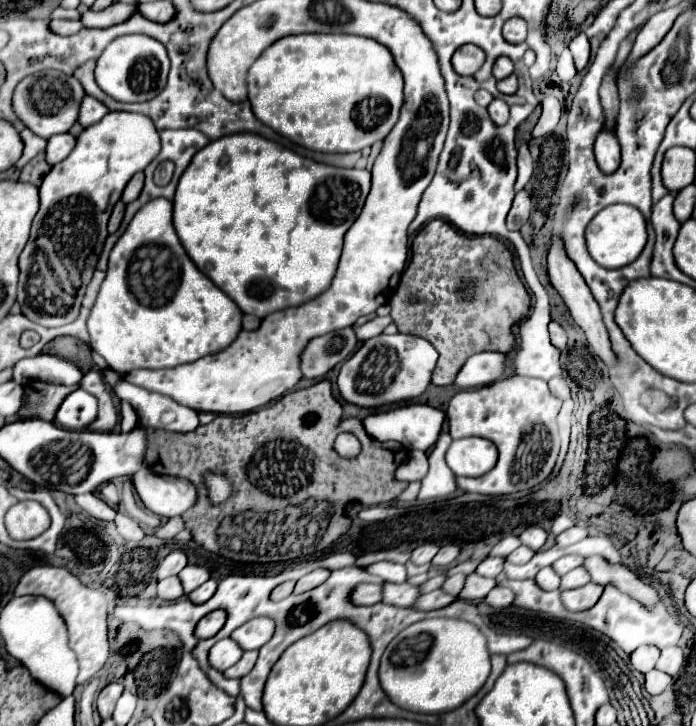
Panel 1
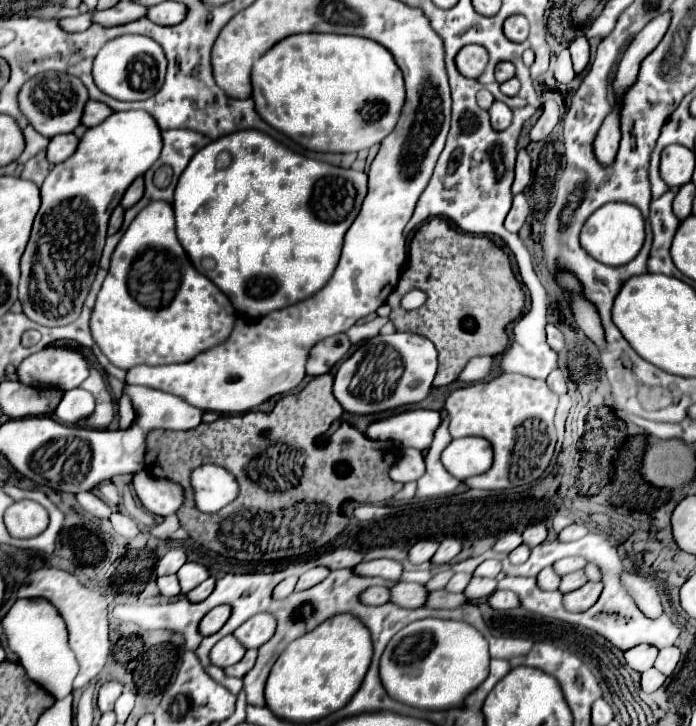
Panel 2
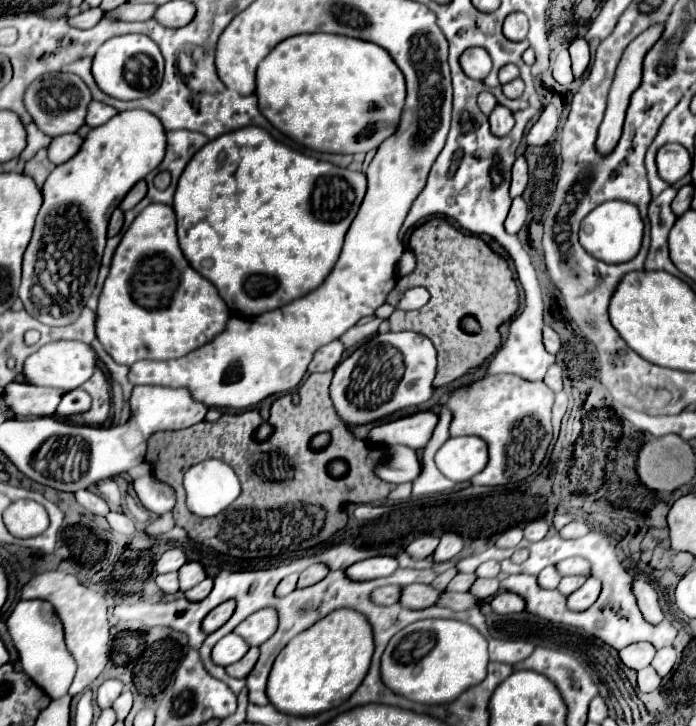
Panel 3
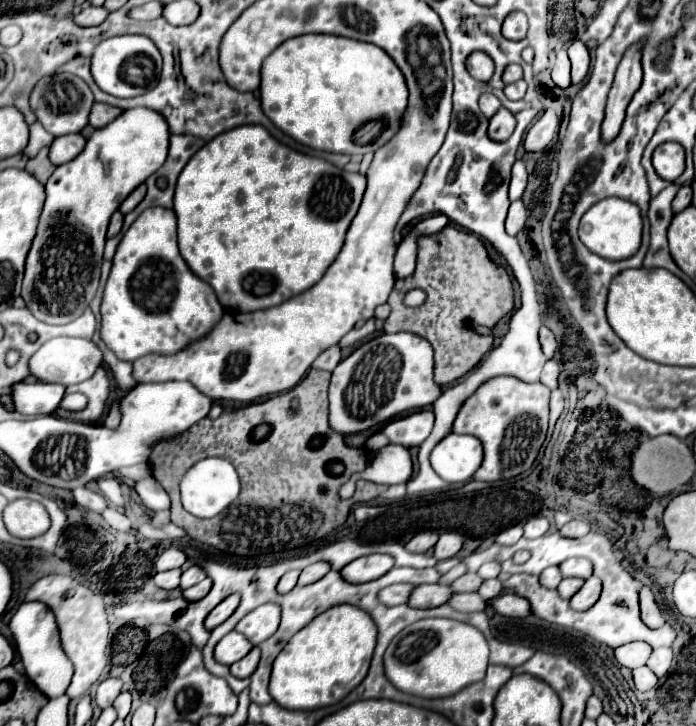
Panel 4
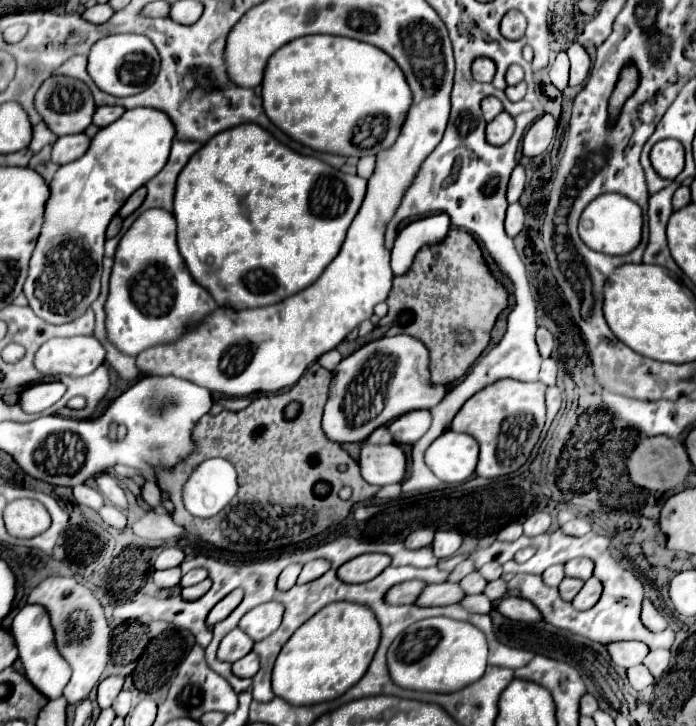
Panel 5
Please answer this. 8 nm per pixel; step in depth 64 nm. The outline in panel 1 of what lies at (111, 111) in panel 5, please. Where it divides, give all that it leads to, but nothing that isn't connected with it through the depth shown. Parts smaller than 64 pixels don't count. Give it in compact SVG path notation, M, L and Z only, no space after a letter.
M84 96L82 104L80 104L78 122L80 122L84 128L86 128L86 126L92 126L92 124L96 124L106 112L108 112L108 108L106 108L100 100L96 100L96 98L92 98L92 96Z

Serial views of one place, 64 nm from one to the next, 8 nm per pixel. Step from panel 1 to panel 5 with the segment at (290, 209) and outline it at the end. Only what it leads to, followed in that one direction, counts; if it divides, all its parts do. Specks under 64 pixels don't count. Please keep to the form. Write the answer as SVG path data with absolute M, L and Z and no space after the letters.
M242 124L242 126L230 128L230 130L224 130L224 132L216 134L212 140L208 140L180 172L178 182L176 182L176 194L174 194L174 216L178 220L178 248L182 248L182 258L188 266L190 274L194 276L194 280L198 284L202 284L206 290L210 290L210 294L214 296L218 306L230 306L234 310L242 310L242 308L260 308L260 306L278 304L284 298L294 296L300 290L308 288L312 282L316 282L320 278L320 274L324 272L324 268L336 258L336 254L346 238L346 230L364 200L364 194L366 194L364 178L344 174L318 158L302 156L302 154L290 150L288 146L280 144L268 130L264 130L258 124Z

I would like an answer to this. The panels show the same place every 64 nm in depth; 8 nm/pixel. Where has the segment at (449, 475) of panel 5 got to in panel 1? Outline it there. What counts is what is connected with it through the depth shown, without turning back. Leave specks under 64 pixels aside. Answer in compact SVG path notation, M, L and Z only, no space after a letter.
M462 438L450 444L446 462L456 476L484 476L498 462L498 448L486 438Z

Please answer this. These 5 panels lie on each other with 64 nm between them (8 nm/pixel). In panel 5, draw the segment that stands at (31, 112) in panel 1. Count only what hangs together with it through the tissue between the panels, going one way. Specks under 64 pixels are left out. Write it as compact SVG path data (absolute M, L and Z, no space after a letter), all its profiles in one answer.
M50 76L48 80L44 80L36 92L34 106L36 106L38 114L42 116L42 120L46 122L46 126L52 132L56 132L56 136L84 132L92 124L92 112L96 110L96 104L94 104L94 98L92 98L88 86L82 84L80 80L72 80L68 76Z

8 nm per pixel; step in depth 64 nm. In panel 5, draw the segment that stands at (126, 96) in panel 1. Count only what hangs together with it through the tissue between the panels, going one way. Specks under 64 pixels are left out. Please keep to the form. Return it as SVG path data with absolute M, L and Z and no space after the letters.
M114 34L98 40L88 56L88 74L96 86L112 96L134 96L154 84L160 70L160 56L154 44L140 34Z

